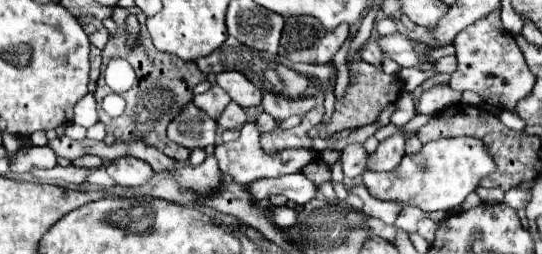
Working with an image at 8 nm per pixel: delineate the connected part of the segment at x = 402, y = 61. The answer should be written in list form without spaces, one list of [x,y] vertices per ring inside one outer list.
[[[392,33],[392,35],[380,37],[378,45],[400,67],[420,67],[420,69],[426,71],[426,69],[430,69],[434,65],[430,61],[420,61],[416,51],[414,51],[414,41],[404,37],[404,35],[400,35],[400,33]]]

